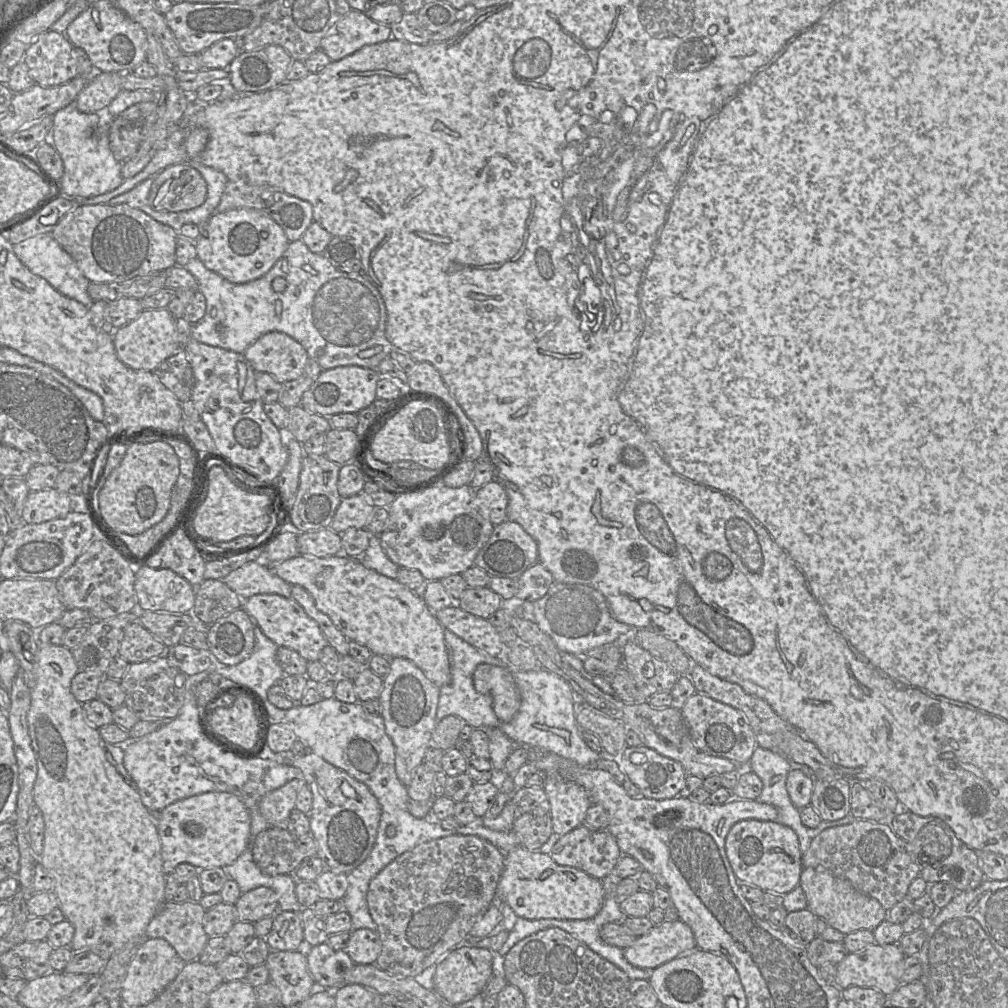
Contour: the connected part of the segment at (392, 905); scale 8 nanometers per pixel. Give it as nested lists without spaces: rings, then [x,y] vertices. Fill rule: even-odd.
[[[454,835],[420,844],[387,865],[371,881],[367,893],[368,909],[377,925],[377,933],[382,943],[382,952],[375,963],[376,966],[393,976],[414,978],[433,965],[443,953],[464,940],[475,924],[481,920],[490,906],[496,901],[496,890],[504,868],[504,855],[504,852],[486,839],[474,835]]]

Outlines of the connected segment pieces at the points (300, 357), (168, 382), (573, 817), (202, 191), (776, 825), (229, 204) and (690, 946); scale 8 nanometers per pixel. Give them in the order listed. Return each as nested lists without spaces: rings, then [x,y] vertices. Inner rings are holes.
[[[278,331],[262,335],[243,354],[256,372],[268,373],[280,383],[303,375],[309,358],[299,342]]]
[[[185,350],[173,354],[152,372],[180,402],[190,399],[193,373]]]
[[[546,772],[544,790],[551,806],[553,832],[563,836],[583,825],[591,801],[585,789],[557,772]]]
[[[187,162],[168,166],[151,177],[154,177],[154,181],[149,193],[149,204],[155,211],[191,210],[202,205],[207,197],[205,180]]]
[[[748,819],[737,822],[726,837],[725,850],[739,885],[744,882],[764,892],[786,895],[800,884],[804,868],[798,836],[793,829],[777,821]]]
[[[228,181],[213,214],[232,209],[251,209],[271,217],[284,230],[290,242],[301,239],[313,222],[312,205],[301,198],[289,195],[269,185],[252,185],[243,181]]]
[[[680,919],[654,926],[624,949],[633,966],[654,970],[698,948],[691,928]]]

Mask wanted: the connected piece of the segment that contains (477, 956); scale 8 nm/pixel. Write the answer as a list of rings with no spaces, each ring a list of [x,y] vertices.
[[[464,947],[449,955],[436,968],[434,992],[450,1005],[472,1000],[494,976],[491,950]]]

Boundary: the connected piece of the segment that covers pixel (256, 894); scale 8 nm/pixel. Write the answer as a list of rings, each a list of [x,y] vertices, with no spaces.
[[[264,886],[242,893],[234,905],[237,910],[237,921],[251,923],[274,916],[279,911],[277,893]]]

